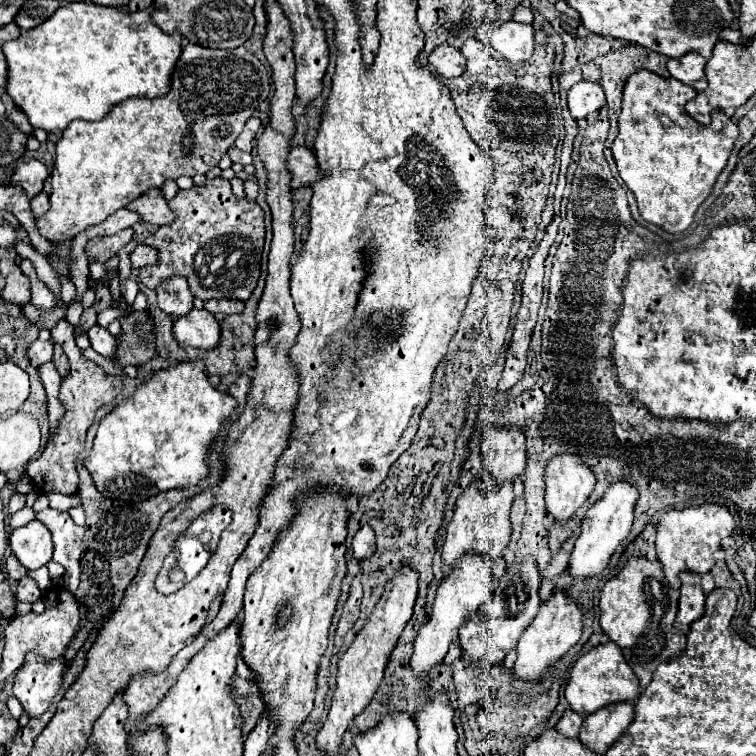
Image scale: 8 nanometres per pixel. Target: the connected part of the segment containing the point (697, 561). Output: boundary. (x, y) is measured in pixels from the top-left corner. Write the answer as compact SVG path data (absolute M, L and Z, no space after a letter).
M702 504L696 508L670 510L658 522L656 534L656 552L662 562L662 572L672 588L678 588L678 574L682 570L690 570L696 574L710 572L714 566L714 552L720 550L724 534L732 534L736 528L734 516L728 508L718 504Z

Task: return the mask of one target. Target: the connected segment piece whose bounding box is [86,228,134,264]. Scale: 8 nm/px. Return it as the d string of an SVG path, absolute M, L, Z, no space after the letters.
M126 228L114 236L102 236L102 238L92 238L88 240L86 244L86 256L90 262L106 262L108 258L116 256L118 250L128 242L132 240L132 228Z

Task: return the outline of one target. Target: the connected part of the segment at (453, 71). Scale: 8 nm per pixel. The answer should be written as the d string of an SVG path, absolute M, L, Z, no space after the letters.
M438 46L428 56L432 68L444 78L456 78L466 70L466 60L454 46Z

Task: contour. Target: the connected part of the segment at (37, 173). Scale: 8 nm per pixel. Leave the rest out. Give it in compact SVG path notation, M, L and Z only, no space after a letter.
M22 158L22 160L18 160L18 168L12 174L12 184L22 186L26 196L32 198L44 188L46 178L48 178L48 172L42 162Z

